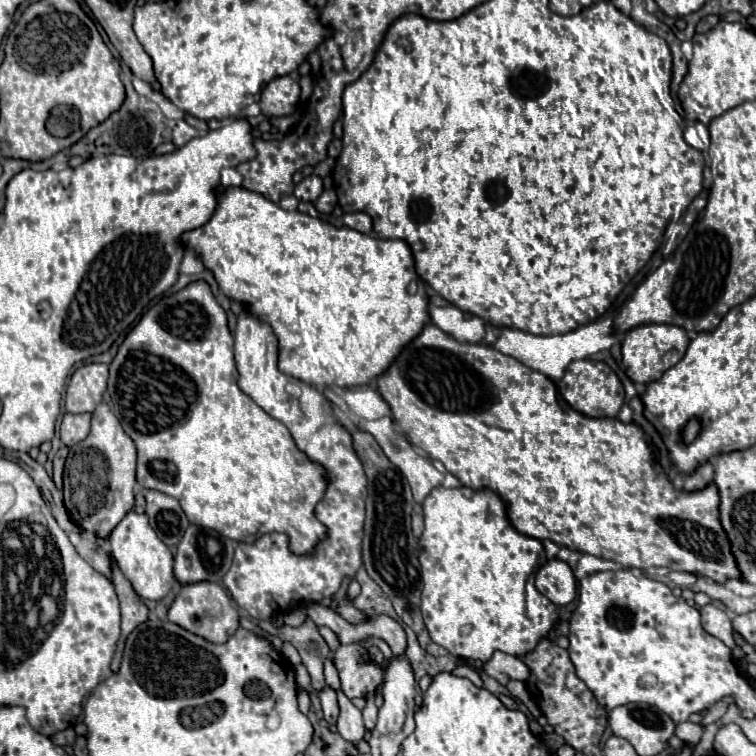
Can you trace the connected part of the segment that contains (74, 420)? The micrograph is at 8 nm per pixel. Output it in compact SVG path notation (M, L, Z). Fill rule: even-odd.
M80 413L80 415L64 415L62 425L60 425L60 439L66 447L72 447L76 443L80 443L90 429L90 415L88 413Z

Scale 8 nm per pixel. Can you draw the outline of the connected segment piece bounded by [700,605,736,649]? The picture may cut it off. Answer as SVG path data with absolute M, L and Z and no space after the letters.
M704 605L704 607L700 607L700 615L702 615L702 627L710 635L724 641L730 649L736 645L732 639L732 619L726 611L716 609L714 605Z

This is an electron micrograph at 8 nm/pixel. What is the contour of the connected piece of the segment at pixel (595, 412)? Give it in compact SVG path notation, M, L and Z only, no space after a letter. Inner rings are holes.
M590 359L572 361L564 377L558 381L558 391L572 409L588 417L616 417L624 403L624 387L620 379L602 361L590 361Z

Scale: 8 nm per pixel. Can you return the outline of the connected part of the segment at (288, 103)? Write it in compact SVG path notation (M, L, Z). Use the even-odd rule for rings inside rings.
M290 75L272 79L260 97L260 109L266 117L282 117L294 113L300 99L300 85Z

